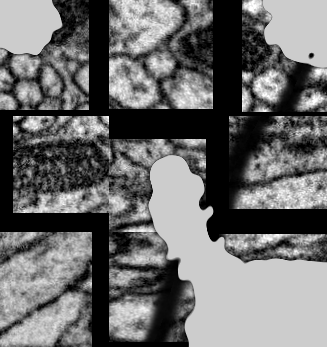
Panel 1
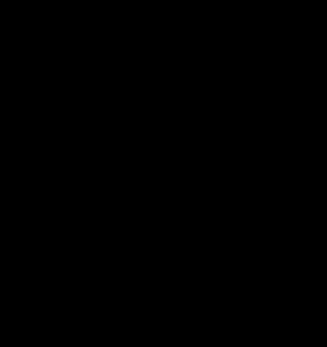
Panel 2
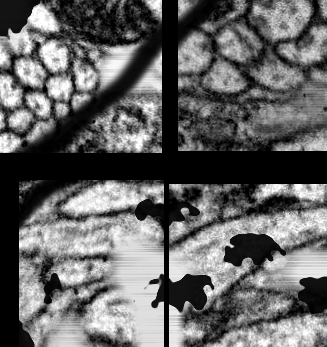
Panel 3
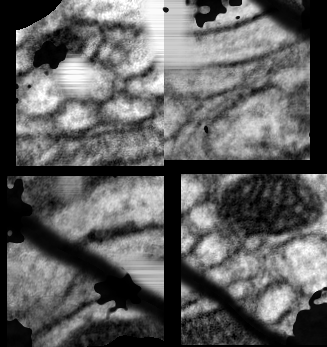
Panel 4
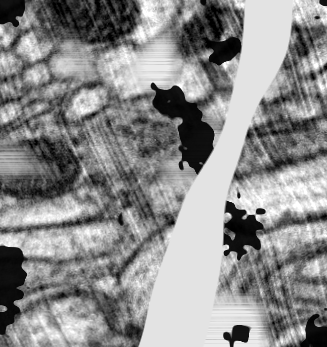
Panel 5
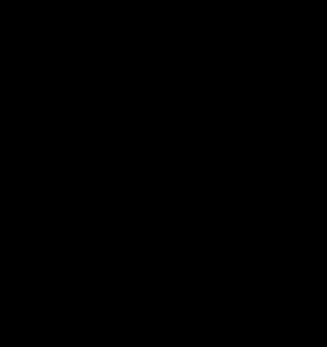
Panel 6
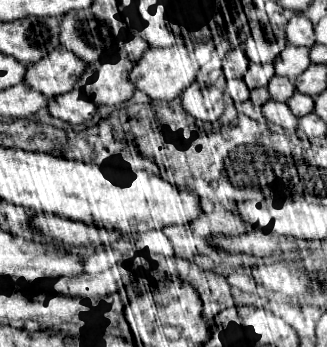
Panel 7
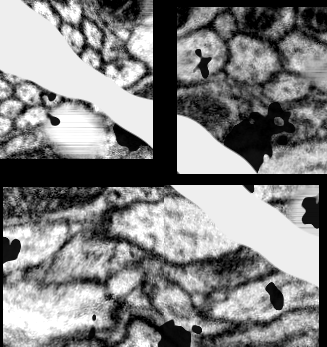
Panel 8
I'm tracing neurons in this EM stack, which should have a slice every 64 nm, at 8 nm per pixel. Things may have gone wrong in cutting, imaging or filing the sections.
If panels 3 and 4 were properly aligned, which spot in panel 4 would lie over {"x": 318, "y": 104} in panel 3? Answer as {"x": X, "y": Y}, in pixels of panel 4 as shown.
{"x": 157, "y": 137}

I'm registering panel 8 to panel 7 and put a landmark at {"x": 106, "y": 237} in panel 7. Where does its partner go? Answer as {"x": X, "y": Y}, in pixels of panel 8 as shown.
{"x": 199, "y": 273}

